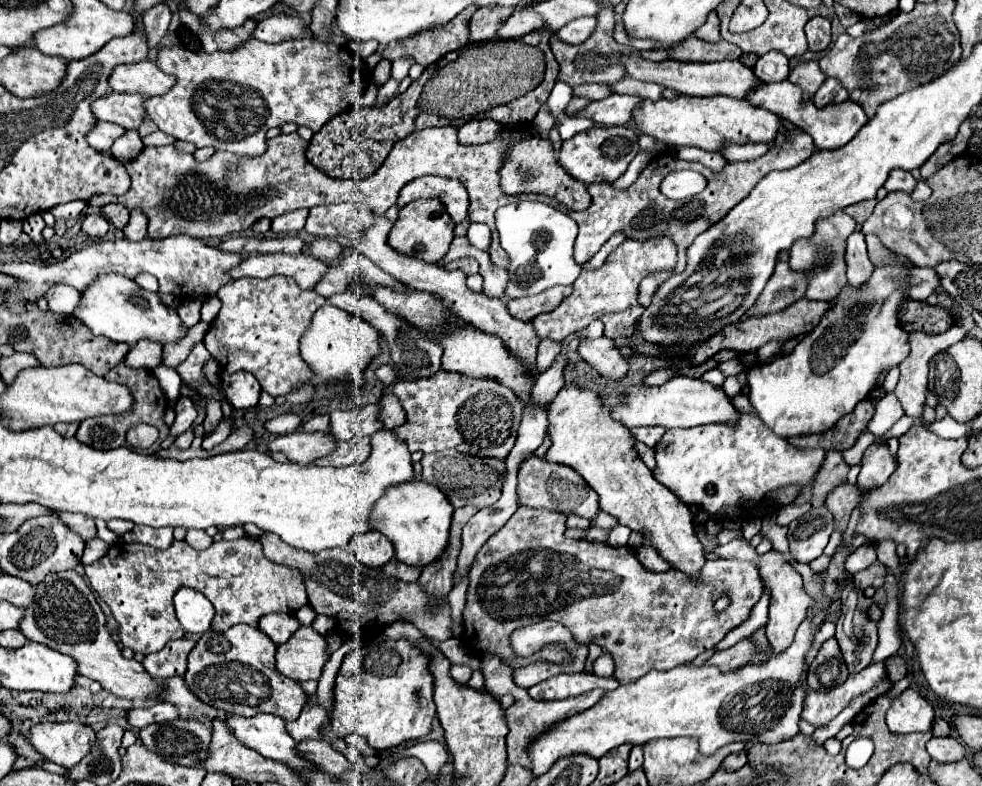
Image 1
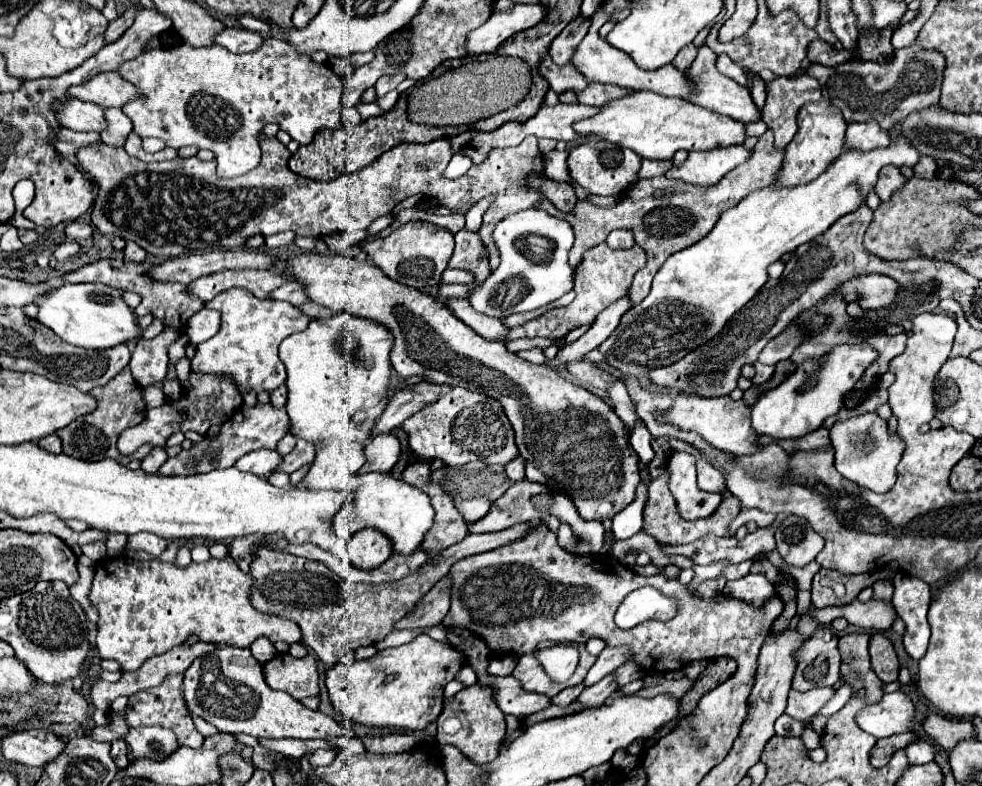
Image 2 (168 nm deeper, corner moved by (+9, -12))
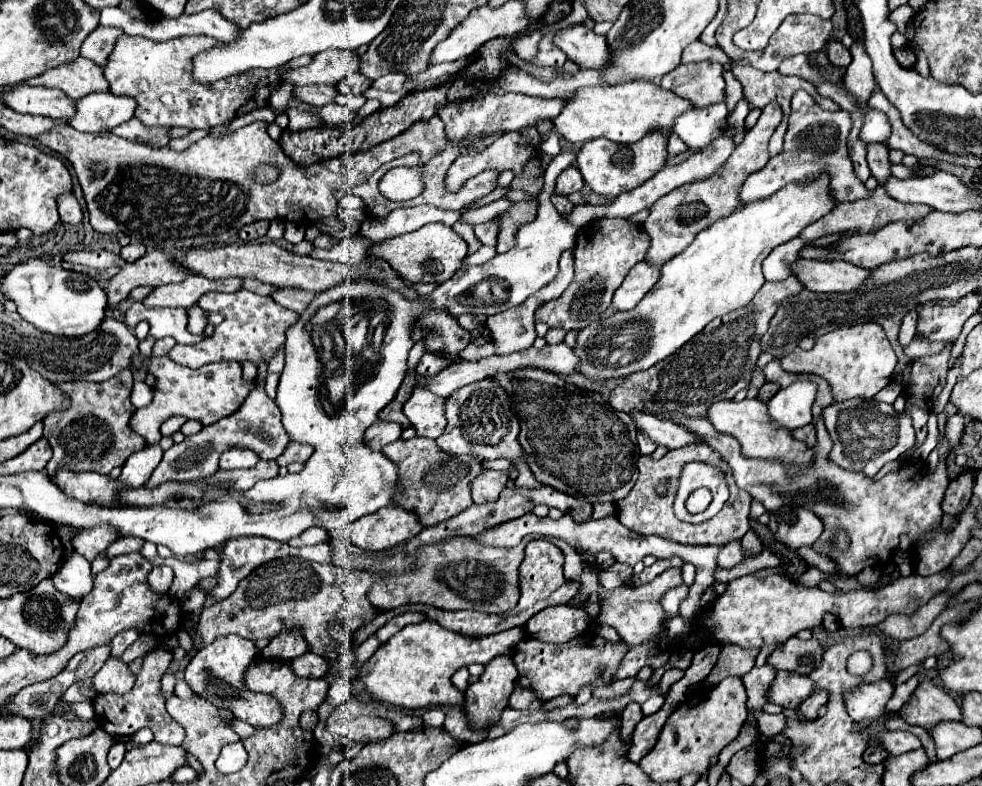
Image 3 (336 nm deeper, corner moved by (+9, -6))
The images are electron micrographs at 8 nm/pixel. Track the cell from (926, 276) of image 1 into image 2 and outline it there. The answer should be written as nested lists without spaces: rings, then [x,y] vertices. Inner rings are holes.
[[[876,273],[850,279],[842,287],[838,287],[846,301],[858,299],[862,309],[880,309],[892,305],[898,297],[898,289],[902,289],[898,281]]]

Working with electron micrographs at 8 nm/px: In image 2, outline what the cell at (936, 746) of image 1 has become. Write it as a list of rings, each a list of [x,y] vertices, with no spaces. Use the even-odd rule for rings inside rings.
[[[924,739],[906,747],[906,755],[908,755],[908,761],[912,765],[926,765],[926,763],[934,761],[934,751],[936,751],[934,745],[930,745]]]

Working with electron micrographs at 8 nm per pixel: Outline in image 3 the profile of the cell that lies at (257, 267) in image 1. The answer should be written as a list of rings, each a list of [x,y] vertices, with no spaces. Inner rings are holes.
[[[188,275],[182,283],[156,287],[142,303],[146,307],[192,307],[196,301],[208,291],[224,291],[234,293],[242,289],[242,281],[238,277],[228,279],[206,279],[202,275]]]

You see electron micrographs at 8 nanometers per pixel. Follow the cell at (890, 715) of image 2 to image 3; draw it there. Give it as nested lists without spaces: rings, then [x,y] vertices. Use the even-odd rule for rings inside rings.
[[[884,677],[874,683],[860,683],[854,691],[846,691],[846,711],[854,721],[860,719],[876,719],[884,721],[888,715],[884,705],[894,693],[894,683]]]

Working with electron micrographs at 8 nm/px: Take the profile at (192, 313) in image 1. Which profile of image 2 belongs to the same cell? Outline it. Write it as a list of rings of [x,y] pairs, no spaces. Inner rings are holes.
[[[164,329],[154,339],[140,339],[132,351],[130,371],[140,387],[162,383],[168,373],[168,347],[182,337],[178,329]]]

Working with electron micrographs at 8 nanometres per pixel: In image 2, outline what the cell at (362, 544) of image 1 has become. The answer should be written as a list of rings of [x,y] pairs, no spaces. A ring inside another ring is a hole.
[[[362,529],[362,533],[354,533],[348,543],[348,557],[358,569],[376,569],[392,555],[390,541],[376,533],[376,529]]]

